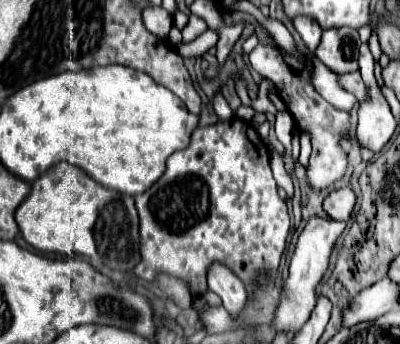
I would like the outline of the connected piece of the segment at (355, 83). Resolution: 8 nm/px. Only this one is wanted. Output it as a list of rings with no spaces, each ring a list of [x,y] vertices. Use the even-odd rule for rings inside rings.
[[[360,71],[342,73],[342,75],[338,75],[338,81],[340,81],[340,85],[342,85],[348,93],[356,95],[358,101],[362,101],[362,99],[366,97],[366,87],[364,87],[364,81],[362,81],[362,77],[360,77]]]

